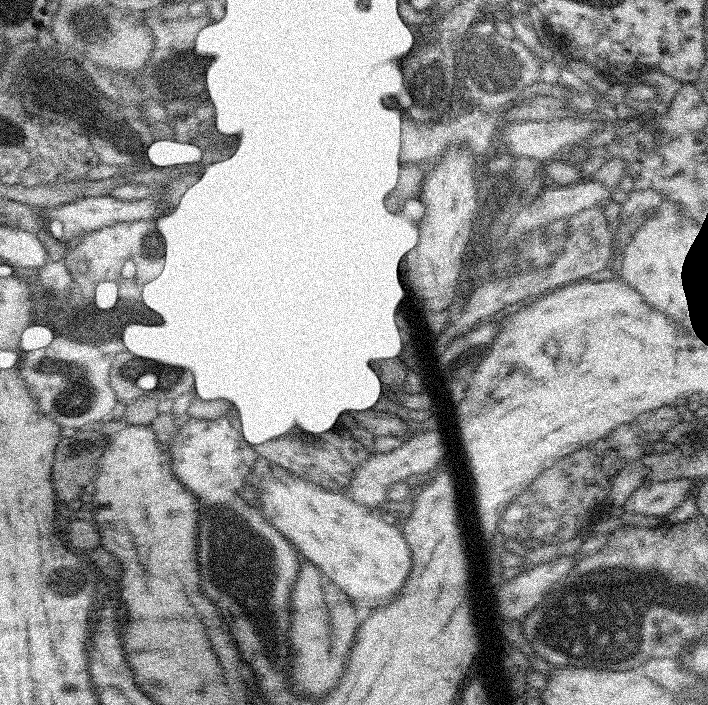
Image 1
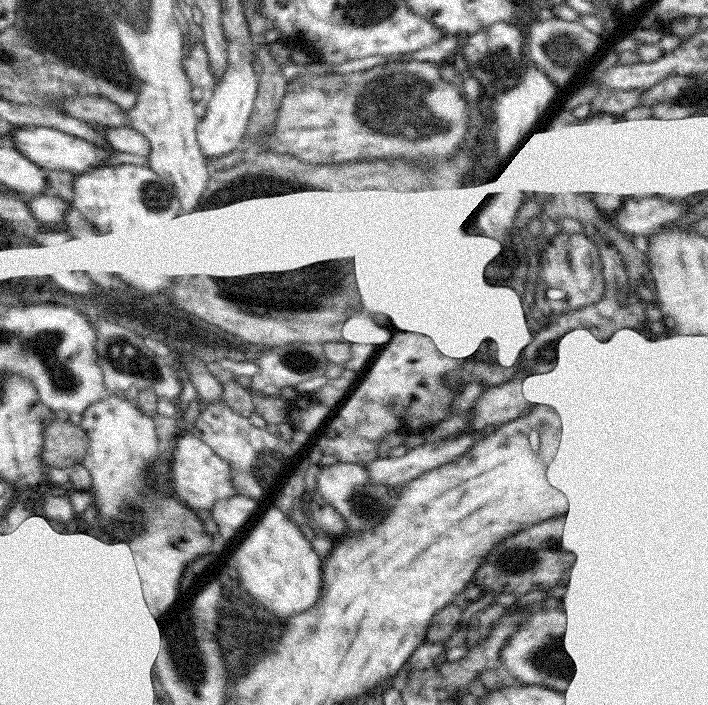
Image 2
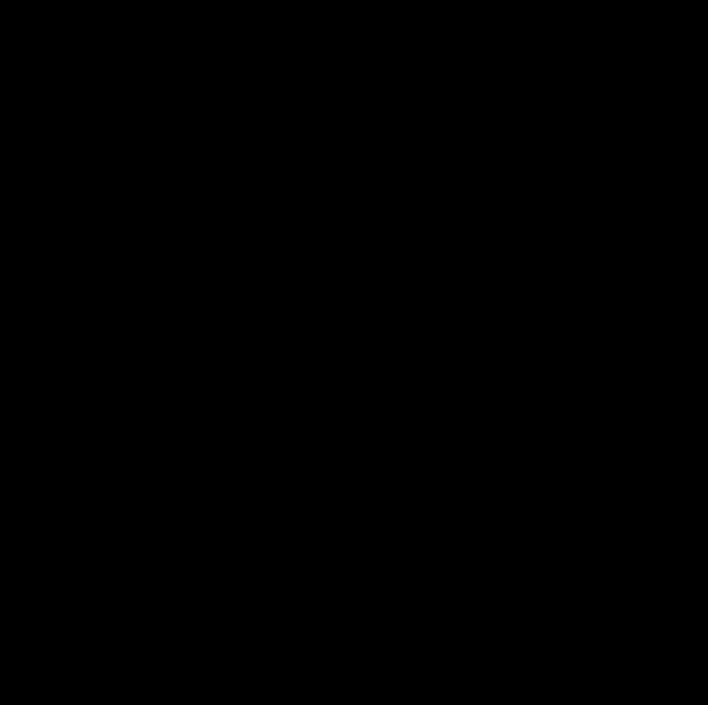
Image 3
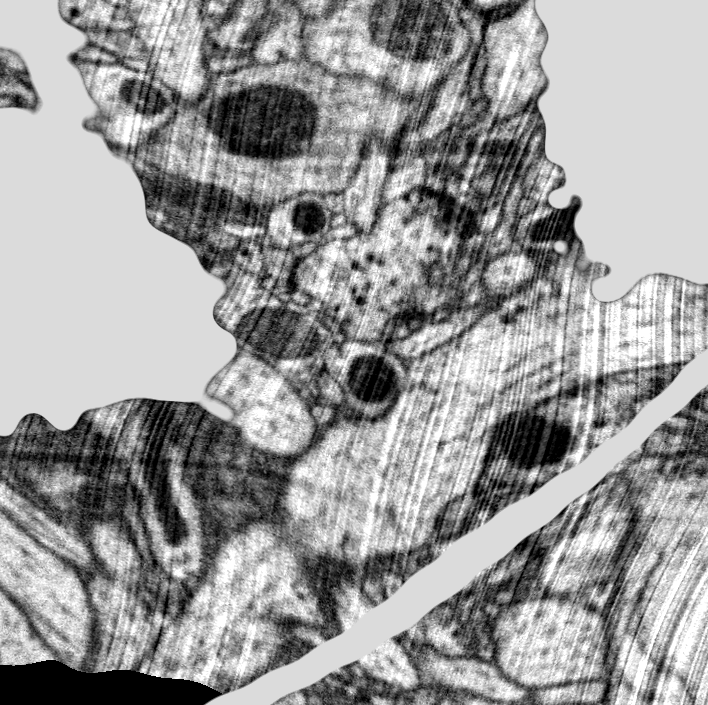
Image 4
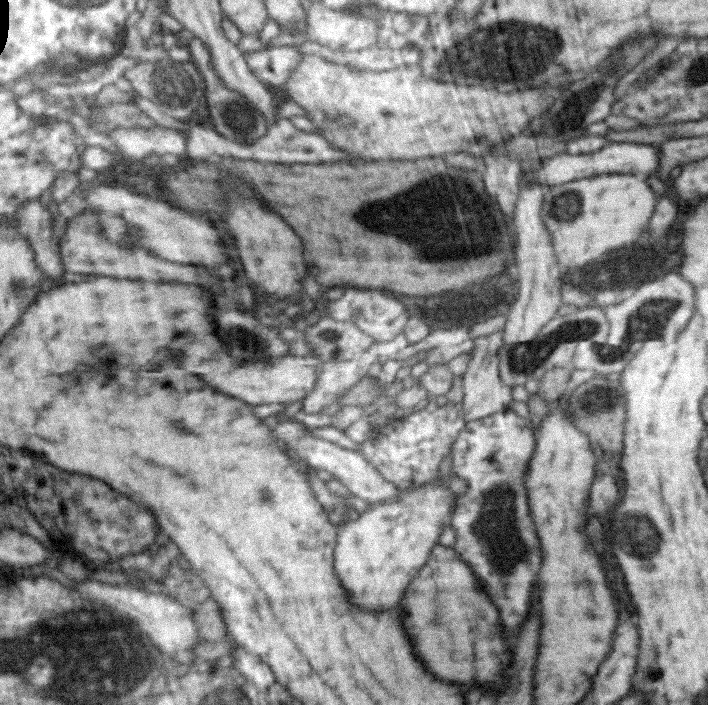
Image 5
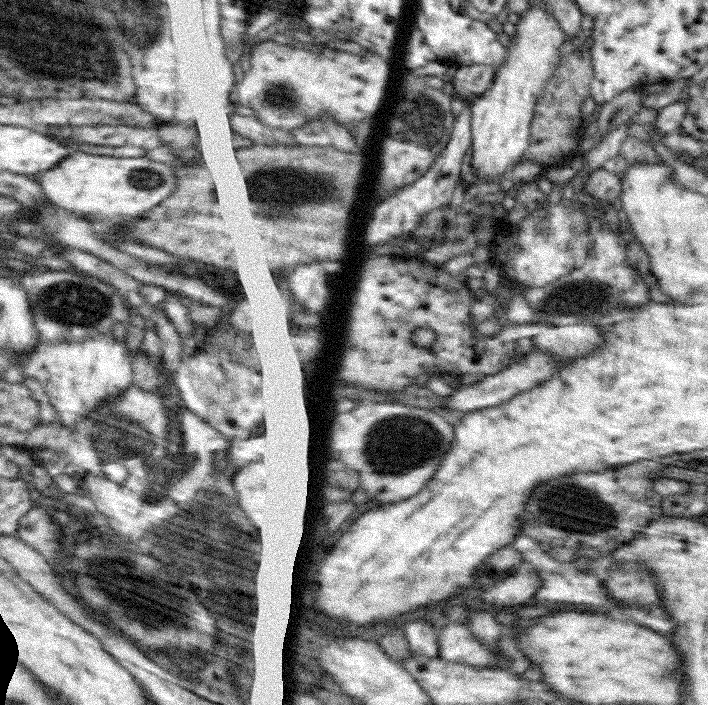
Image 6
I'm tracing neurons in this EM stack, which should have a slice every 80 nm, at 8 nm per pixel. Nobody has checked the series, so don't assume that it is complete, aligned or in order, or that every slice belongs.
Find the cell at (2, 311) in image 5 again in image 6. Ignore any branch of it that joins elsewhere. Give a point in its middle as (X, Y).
(688, 254)

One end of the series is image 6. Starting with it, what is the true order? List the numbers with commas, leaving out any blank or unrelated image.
6, 4, 2, 1, 5

